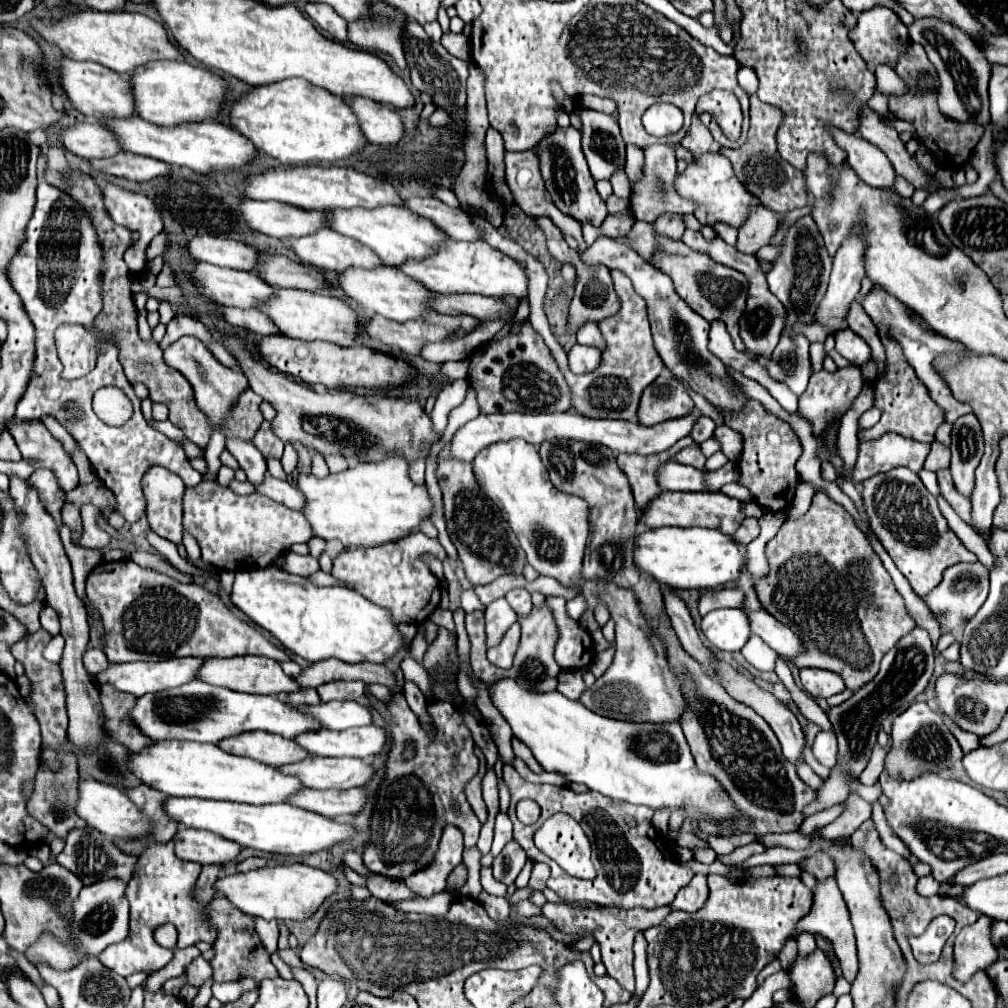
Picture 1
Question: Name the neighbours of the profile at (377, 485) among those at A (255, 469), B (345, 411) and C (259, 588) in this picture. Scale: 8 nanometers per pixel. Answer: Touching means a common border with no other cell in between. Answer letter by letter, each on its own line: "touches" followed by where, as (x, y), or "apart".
A: apart
B: touches (383, 457)
C: apart

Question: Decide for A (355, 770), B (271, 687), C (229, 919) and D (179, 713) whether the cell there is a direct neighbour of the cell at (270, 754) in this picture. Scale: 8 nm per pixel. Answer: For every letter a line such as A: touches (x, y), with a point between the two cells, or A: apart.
A: touches (292, 762)
B: apart
C: apart
D: touches (256, 730)

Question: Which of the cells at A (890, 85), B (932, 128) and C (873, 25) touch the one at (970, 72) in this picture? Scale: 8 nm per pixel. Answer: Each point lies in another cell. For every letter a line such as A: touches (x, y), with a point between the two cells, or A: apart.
A: apart
B: touches (939, 87)
C: touches (908, 33)

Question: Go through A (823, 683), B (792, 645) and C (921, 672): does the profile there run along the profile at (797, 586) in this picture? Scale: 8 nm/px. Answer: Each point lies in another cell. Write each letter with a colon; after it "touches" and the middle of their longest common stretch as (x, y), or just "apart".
A: touches (827, 670)
B: touches (789, 628)
C: touches (883, 656)

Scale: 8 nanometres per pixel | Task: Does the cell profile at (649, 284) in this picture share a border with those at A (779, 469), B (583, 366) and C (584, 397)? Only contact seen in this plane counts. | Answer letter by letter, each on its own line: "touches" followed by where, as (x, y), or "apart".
A: touches (737, 409)
B: apart
C: touches (646, 311)

